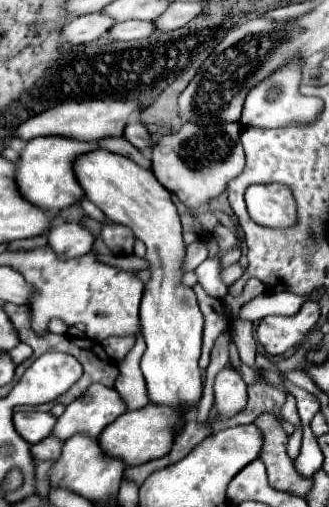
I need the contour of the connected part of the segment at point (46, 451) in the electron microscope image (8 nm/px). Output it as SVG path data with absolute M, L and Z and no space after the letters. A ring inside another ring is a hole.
M49 435L49 437L43 439L41 443L35 443L35 445L31 447L31 453L33 453L33 457L37 459L37 463L41 463L41 461L45 461L45 459L57 461L59 455L61 455L61 447L63 447L63 441L57 439L55 435Z

